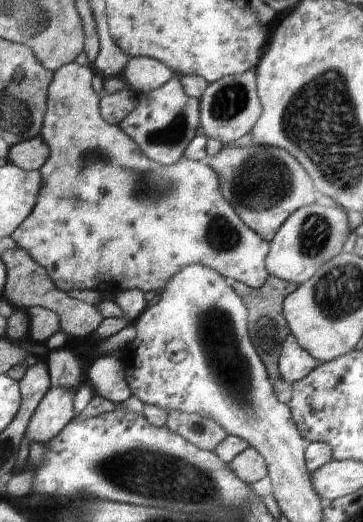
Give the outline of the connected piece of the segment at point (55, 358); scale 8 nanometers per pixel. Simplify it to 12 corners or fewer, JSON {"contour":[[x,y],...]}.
{"contour":[[49,349],[50,387],[82,387],[81,365],[71,349]]}

